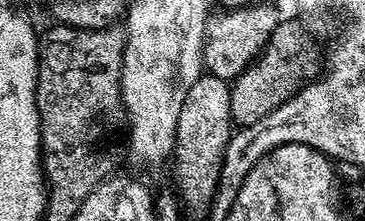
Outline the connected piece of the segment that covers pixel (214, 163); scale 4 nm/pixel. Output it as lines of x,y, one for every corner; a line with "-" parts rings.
211,73
202,74
183,101
176,128
175,180
183,198
211,200
216,193
220,166
226,146
233,135
230,114
230,85
224,77

